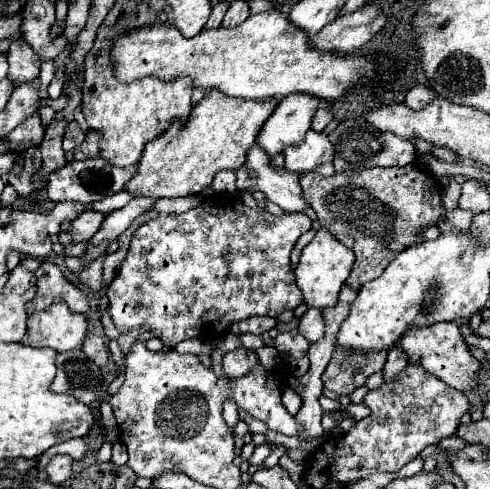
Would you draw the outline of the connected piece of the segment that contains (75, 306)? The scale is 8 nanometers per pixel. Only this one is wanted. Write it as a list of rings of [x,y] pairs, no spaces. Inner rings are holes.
[[[44,261],[40,265],[40,269],[36,271],[36,279],[38,279],[38,291],[36,291],[34,299],[26,305],[28,313],[42,311],[56,301],[68,303],[68,307],[76,313],[90,311],[88,297],[78,287],[74,287],[70,281],[66,281],[66,277],[62,275],[62,271],[58,269],[56,263]]]

